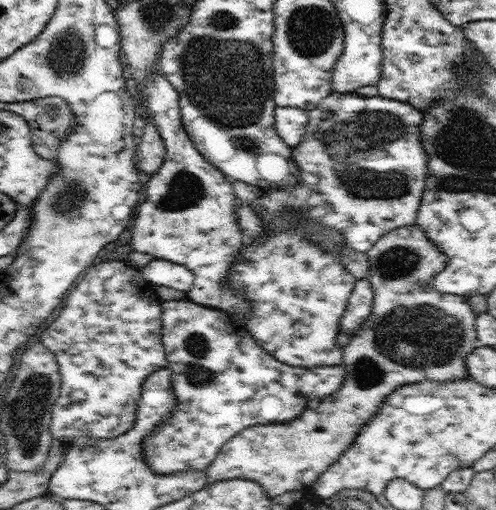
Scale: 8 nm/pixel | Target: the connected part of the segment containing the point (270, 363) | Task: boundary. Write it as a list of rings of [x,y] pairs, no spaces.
[[[186,298],[162,301],[161,304],[162,341],[176,406],[170,416],[164,418],[142,442],[144,461],[158,475],[207,469],[220,448],[243,429],[256,424],[288,423],[315,403],[334,395],[344,384],[346,368],[343,365],[292,367],[278,361],[256,343],[245,328],[245,320],[236,314],[197,304]]]

